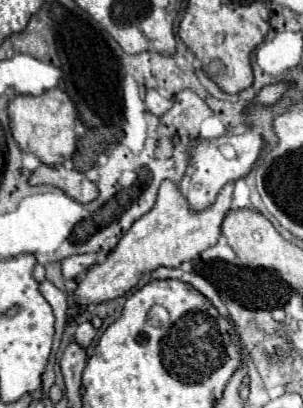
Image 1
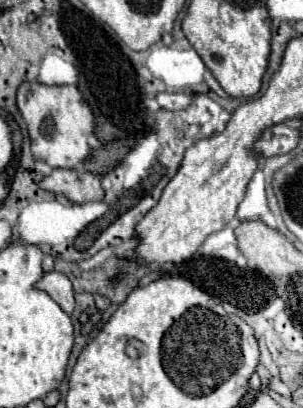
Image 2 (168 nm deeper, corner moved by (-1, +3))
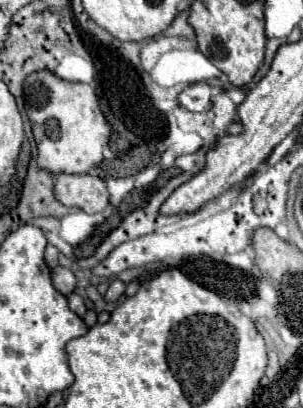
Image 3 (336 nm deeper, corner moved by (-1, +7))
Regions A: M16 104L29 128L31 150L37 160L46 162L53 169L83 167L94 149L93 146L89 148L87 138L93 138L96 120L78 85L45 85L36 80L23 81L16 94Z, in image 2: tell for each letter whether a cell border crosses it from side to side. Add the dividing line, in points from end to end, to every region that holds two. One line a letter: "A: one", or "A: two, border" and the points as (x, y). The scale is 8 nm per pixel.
A: one

